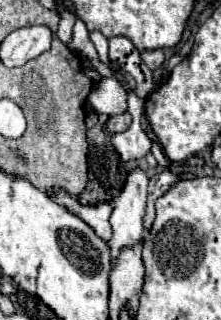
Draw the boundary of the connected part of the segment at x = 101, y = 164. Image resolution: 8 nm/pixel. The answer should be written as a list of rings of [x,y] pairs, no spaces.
[[[111,141],[95,147],[89,145],[89,183],[85,191],[77,197],[81,205],[95,205],[99,201],[113,201],[127,181],[127,167],[119,159],[117,151],[111,147]]]

